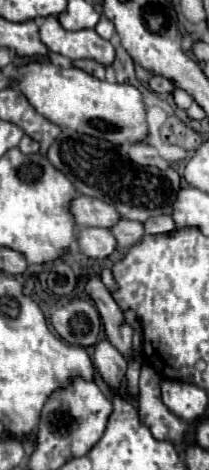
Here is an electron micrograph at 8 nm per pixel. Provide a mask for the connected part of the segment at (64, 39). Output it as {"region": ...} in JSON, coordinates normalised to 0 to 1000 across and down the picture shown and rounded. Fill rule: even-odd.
{"region":[[[234,34],[215,38],[187,68],[234,111],[330,119],[340,128],[435,123],[493,140],[522,140],[550,128],[550,102],[522,85],[493,85],[455,64],[311,64],[263,34]]]}

